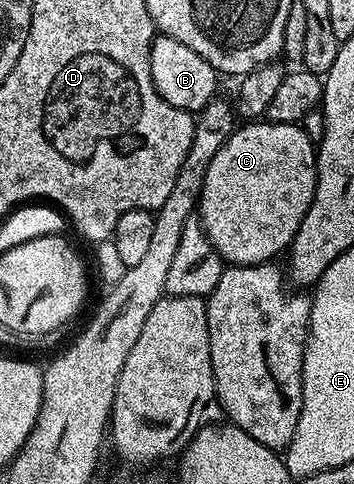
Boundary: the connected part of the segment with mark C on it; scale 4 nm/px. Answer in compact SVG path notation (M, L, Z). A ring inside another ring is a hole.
M247 122L244 126L236 127L230 138L213 154L213 162L209 162L209 170L205 170L205 182L199 195L197 205L197 219L203 225L205 234L211 245L219 251L228 265L237 264L265 264L276 259L275 255L286 253L291 246L291 239L297 234L297 226L301 226L301 218L309 210L309 206L315 197L315 158L317 155L316 141L311 140L305 134L305 130L299 124L273 124L270 122Z

